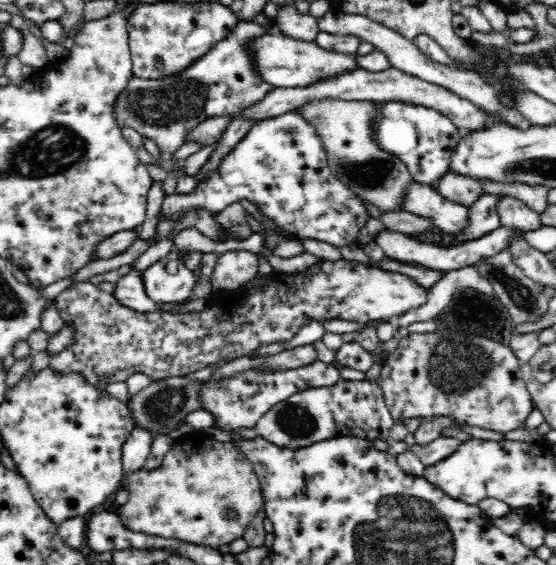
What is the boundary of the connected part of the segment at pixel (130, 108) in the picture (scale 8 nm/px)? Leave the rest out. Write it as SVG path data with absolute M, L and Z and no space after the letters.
M239 21L231 34L217 42L209 52L205 52L199 58L195 58L193 62L189 62L189 66L185 66L185 70L169 74L169 76L161 76L161 78L149 78L149 80L135 75L131 76L127 86L115 98L113 115L115 115L117 125L121 130L122 128L131 128L143 138L153 140L162 156L172 157L177 149L189 141L190 132L205 119L237 115L242 110L263 100L274 89L261 77L257 77L257 71L253 69L253 63L251 63L251 55L245 49L247 40L272 32L279 33L280 29L277 26L265 29L257 21Z

